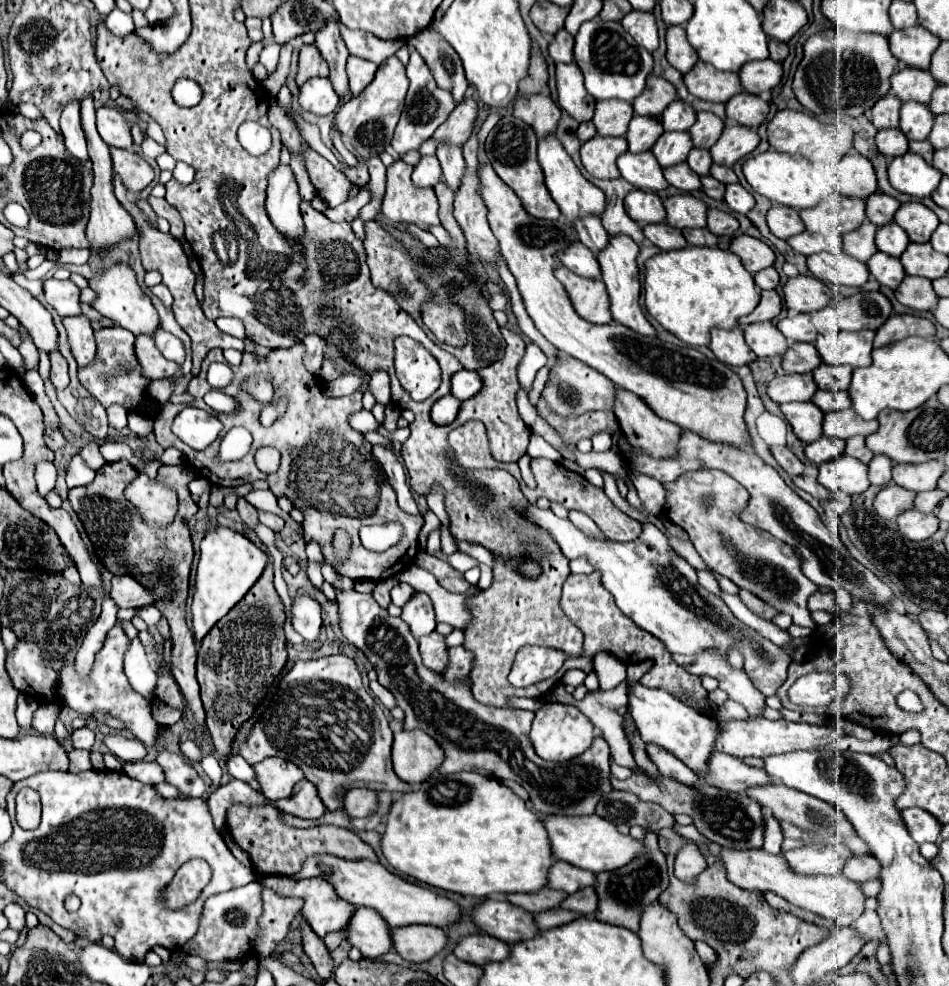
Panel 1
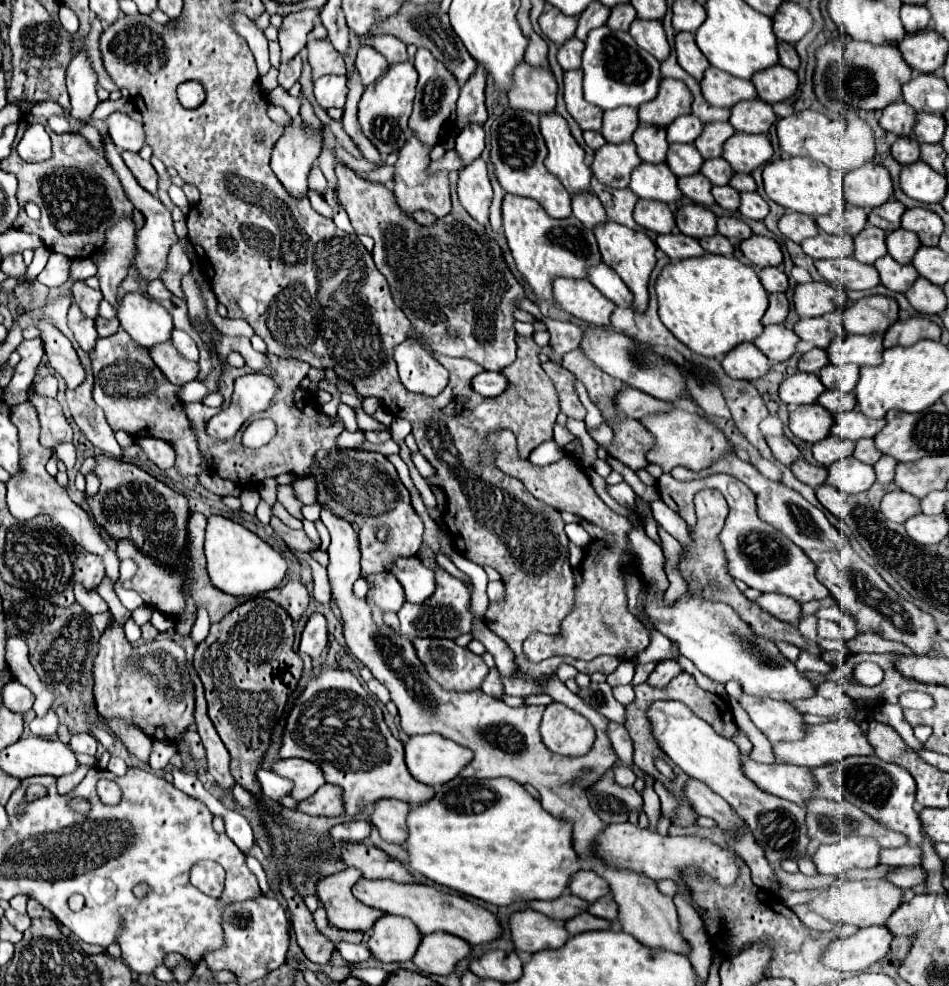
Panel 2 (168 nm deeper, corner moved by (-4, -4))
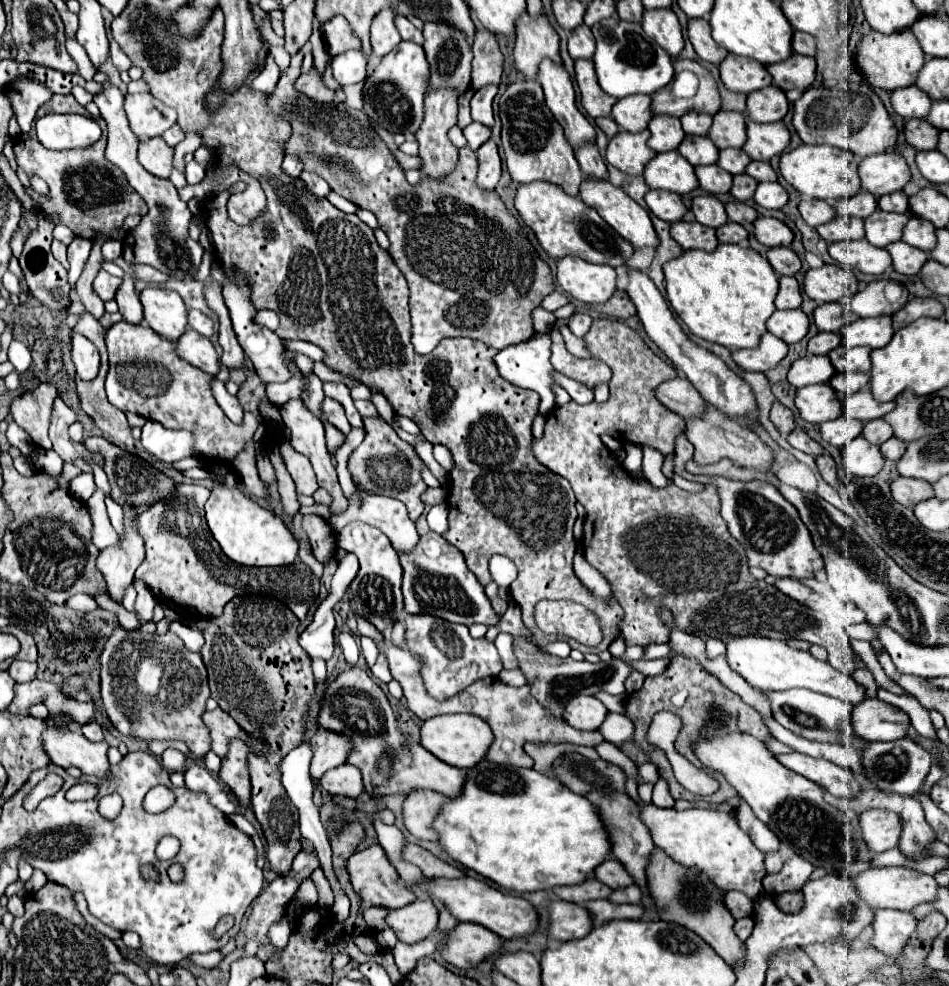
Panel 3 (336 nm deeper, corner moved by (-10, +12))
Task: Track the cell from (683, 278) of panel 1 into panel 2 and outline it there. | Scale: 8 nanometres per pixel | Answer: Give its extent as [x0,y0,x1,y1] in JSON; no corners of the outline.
[656,254,768,358]

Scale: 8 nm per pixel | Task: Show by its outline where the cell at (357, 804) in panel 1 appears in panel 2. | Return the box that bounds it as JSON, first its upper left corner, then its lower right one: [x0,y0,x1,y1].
[370,800,410,844]

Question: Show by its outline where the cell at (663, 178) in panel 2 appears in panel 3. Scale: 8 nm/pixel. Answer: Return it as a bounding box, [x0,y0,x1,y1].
[644,150,698,194]

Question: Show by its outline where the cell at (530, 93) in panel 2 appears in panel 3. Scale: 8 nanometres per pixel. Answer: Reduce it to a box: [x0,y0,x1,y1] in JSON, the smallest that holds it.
[514,12,560,76]

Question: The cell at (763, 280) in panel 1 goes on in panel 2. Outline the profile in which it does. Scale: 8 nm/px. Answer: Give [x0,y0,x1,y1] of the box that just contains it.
[760,266,788,292]

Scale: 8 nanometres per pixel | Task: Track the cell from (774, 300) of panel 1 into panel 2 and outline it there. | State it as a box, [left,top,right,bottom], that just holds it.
[762,294,788,324]

